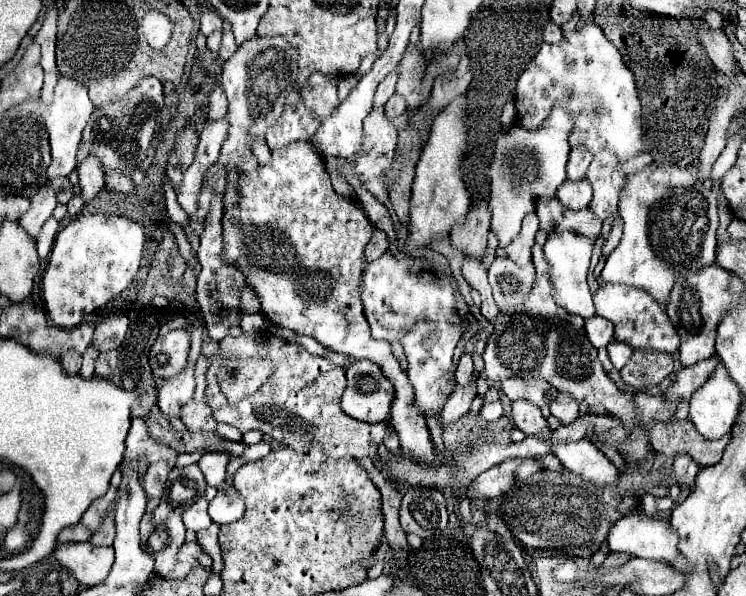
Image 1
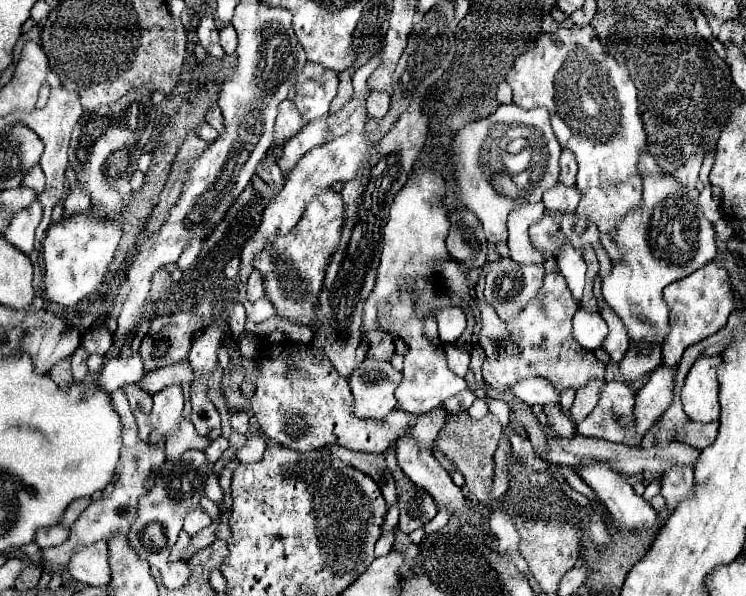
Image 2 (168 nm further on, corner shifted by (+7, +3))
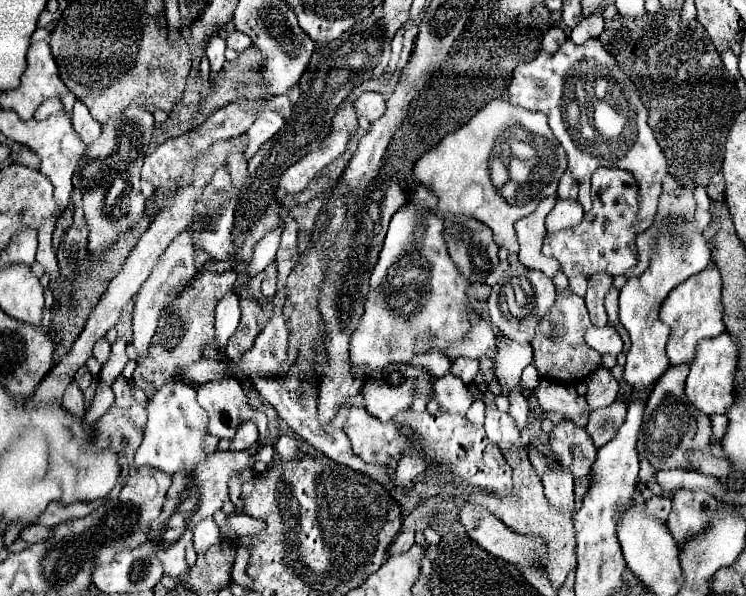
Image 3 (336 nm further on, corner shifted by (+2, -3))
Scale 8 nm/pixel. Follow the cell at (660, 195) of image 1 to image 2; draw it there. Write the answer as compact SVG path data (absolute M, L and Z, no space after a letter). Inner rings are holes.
M645 176L643 178L643 208L637 208L623 216L617 234L613 236L617 246L623 250L623 262L615 262L609 276L603 278L603 298L611 310L621 318L629 332L633 348L645 348L649 344L661 346L669 334L669 310L663 300L663 288L675 280L681 280L715 258L715 230L713 224L703 216L697 202L689 200L687 188L681 186L673 176Z

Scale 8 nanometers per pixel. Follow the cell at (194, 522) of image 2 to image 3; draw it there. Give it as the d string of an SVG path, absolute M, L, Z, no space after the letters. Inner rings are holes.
M204 518L200 520L196 526L194 526L194 548L196 552L202 552L206 548L210 548L214 542L220 542L220 532L218 532L218 526L212 518Z

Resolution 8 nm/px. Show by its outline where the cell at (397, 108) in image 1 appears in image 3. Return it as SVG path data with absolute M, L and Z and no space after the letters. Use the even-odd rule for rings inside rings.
M366 92L356 100L356 114L368 118L370 122L378 120L386 112L386 98L378 92Z

